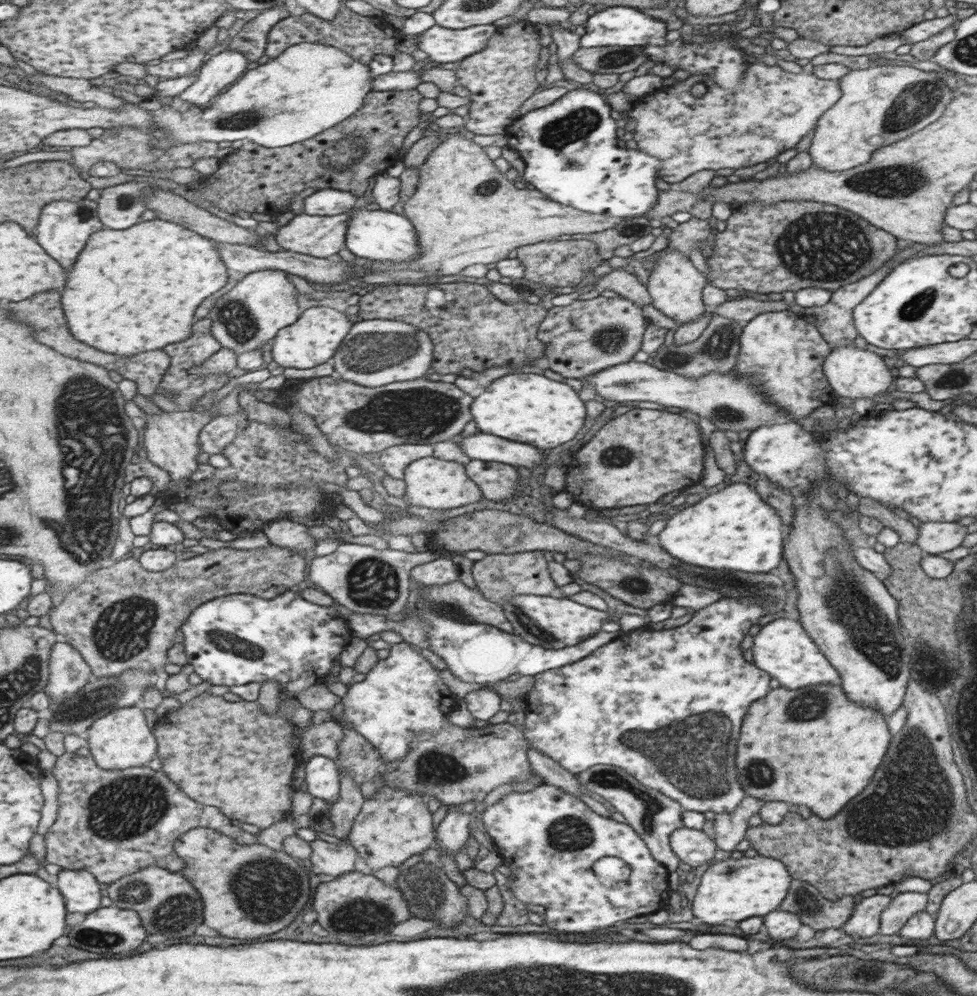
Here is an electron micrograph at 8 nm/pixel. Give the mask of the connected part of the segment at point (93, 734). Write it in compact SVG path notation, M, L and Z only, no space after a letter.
M135 705L108 709L89 727L89 754L101 768L111 770L145 767L158 757L160 744L152 728L149 728L143 711Z

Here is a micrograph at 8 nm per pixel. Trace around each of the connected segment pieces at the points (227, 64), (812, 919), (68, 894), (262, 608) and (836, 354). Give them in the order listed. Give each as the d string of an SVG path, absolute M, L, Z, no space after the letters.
M228 48L214 54L203 63L197 82L182 92L178 98L194 105L205 104L209 100L210 102L215 101L225 86L231 86L249 68L251 68L251 64L245 53Z
M795 879L791 880L788 892L785 910L797 914L799 922L810 926L817 934L826 928L841 927L859 901L859 897L854 895L827 900L813 885Z
M61 870L57 875L59 890L64 894L68 912L91 914L101 908L101 886L87 870Z
M287 590L275 598L259 598L253 594L232 594L228 597L216 598L215 600L205 602L201 606L197 607L191 614L191 617L181 628L184 636L184 652L189 661L188 668L195 671L196 674L203 680L209 682L211 685L217 684L217 686L241 686L241 684L249 684L249 682L263 682L275 681L281 691L291 696L298 696L301 691L313 687L313 685L322 681L331 666L333 661L338 660L339 654L345 650L345 640L349 638L349 631L352 631L345 618L345 611L342 608L338 608L338 612L335 612L332 606L321 606L320 604L309 602L308 599L303 598L301 592Z
M854 344L833 349L832 353L825 358L823 372L837 397L853 400L859 398L873 399L874 396L885 395L892 389L893 381L895 381L889 368L885 366L879 356L867 350L860 350Z

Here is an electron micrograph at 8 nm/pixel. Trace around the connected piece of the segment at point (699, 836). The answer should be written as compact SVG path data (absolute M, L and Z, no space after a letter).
M680 827L669 835L669 845L673 854L681 863L693 869L711 860L717 850L714 841L701 830Z

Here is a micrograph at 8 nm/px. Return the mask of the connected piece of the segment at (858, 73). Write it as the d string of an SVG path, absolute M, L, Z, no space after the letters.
M874 65L867 69L850 70L838 79L840 98L816 122L816 130L806 149L812 166L833 172L848 171L864 165L872 152L897 140L871 140L883 134L885 110L893 106L895 98L909 86L931 82L933 72L921 72L909 66Z

